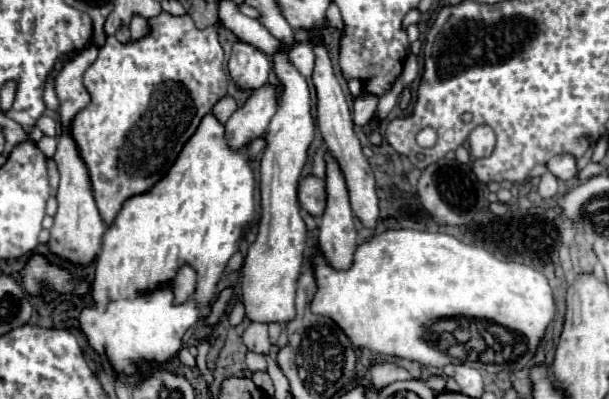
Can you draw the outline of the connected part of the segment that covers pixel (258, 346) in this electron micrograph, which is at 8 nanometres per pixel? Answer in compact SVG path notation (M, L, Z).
M249 323L247 331L243 333L243 343L245 343L247 351L267 355L269 349L271 349L271 343L269 343L269 337L267 337L267 325Z

